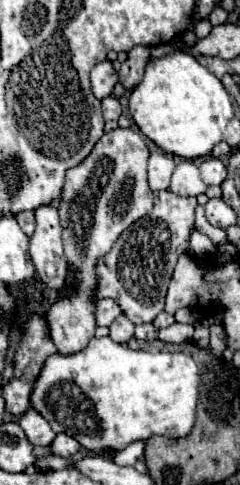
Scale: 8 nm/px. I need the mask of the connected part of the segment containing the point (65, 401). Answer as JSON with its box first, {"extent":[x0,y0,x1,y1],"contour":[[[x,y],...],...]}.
{"extent":[32,337,200,455],"contour":[[[102,337],[102,339],[90,339],[88,347],[76,355],[50,355],[44,363],[44,369],[36,381],[36,387],[32,391],[32,407],[52,425],[52,429],[56,433],[68,433],[70,437],[76,437],[76,441],[90,453],[96,453],[96,455],[104,455],[106,451],[112,451],[112,453],[118,453],[122,449],[126,449],[130,443],[134,441],[146,441],[150,439],[152,435],[164,435],[164,437],[172,437],[172,439],[180,439],[180,437],[186,437],[190,431],[192,431],[192,425],[194,425],[194,413],[196,413],[196,401],[198,401],[198,383],[200,383],[200,375],[198,375],[198,367],[194,363],[192,357],[184,355],[184,353],[148,353],[148,351],[134,351],[134,349],[128,349],[126,345],[120,345],[120,343],[114,343],[110,337]]]}

